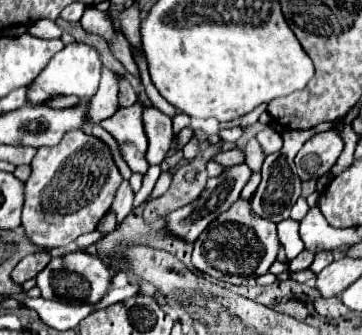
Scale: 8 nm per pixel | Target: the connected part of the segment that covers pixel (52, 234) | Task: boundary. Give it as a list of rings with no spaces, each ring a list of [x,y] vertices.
[[[71,130],[63,136],[57,146],[37,148],[37,154],[31,162],[31,176],[25,182],[25,208],[23,208],[23,228],[33,244],[45,244],[45,248],[67,248],[81,234],[95,230],[103,214],[109,212],[111,202],[123,176],[113,162],[113,156],[99,138],[85,134],[83,130]]]

